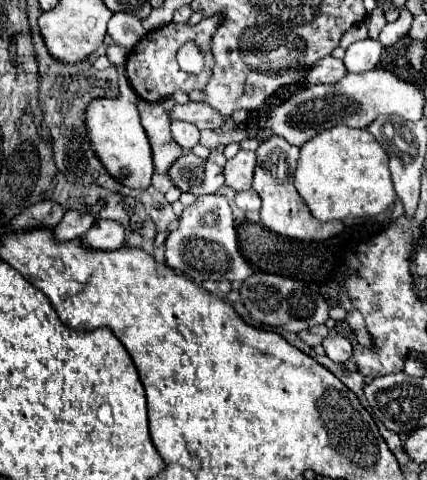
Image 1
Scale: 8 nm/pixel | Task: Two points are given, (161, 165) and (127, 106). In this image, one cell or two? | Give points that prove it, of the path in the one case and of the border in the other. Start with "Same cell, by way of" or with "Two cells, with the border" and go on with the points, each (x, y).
Two cells, with the border (140, 99), (140, 101), (138, 102), (140, 122), (143, 126), (144, 132), (147, 133), (149, 143), (151, 144), (152, 158), (156, 171)

